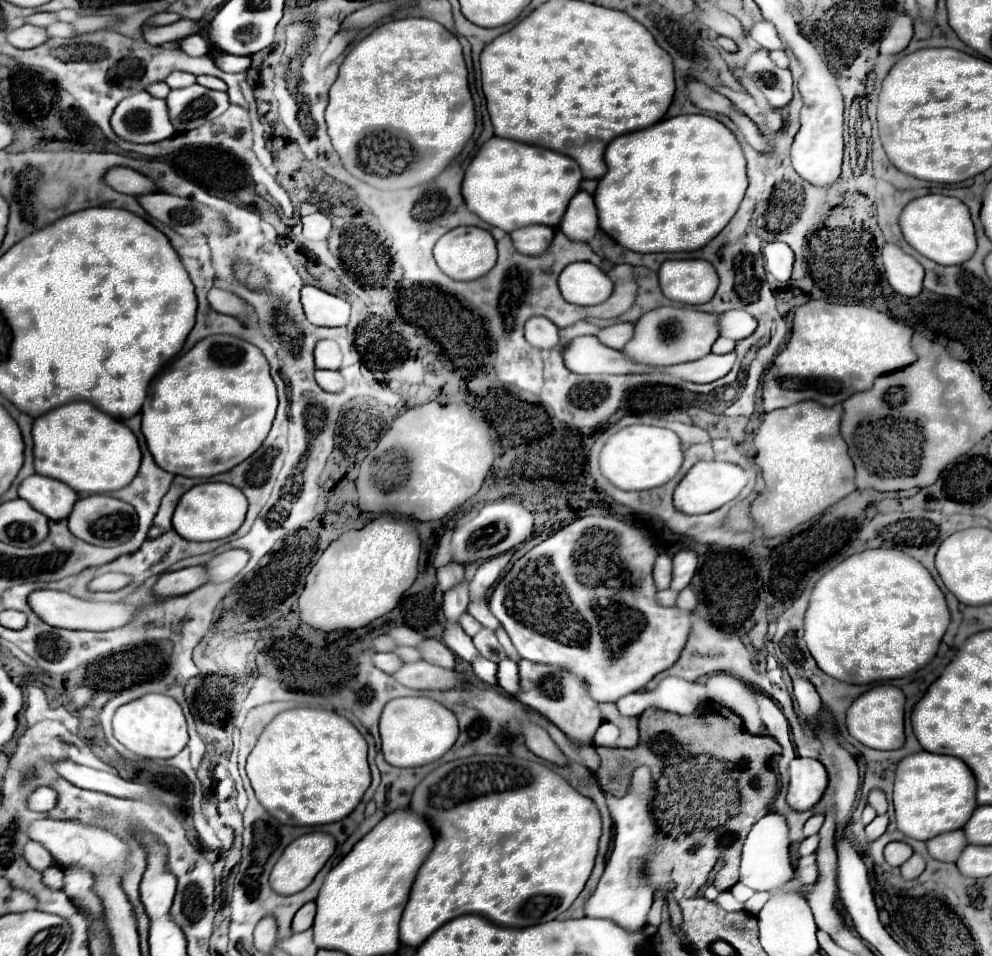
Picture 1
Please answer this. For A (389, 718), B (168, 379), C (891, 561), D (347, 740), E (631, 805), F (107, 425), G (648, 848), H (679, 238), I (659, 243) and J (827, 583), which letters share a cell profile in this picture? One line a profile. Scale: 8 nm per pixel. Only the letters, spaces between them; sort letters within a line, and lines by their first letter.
A
B
C J
D
E G
F
H I

